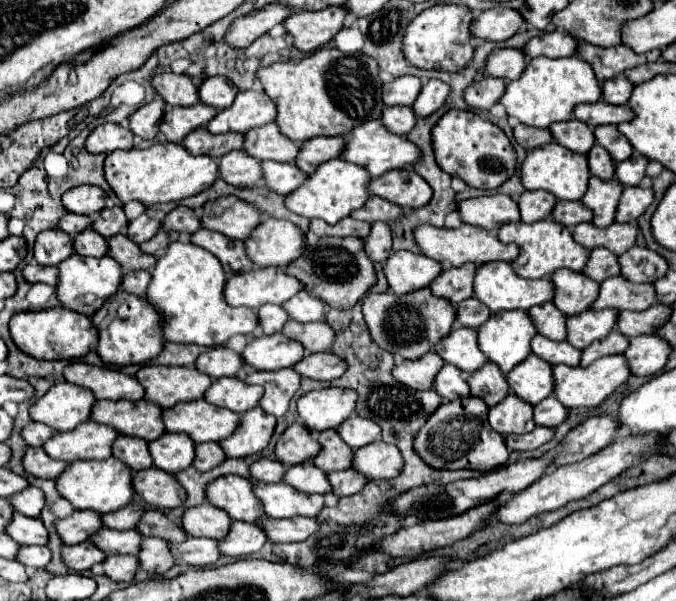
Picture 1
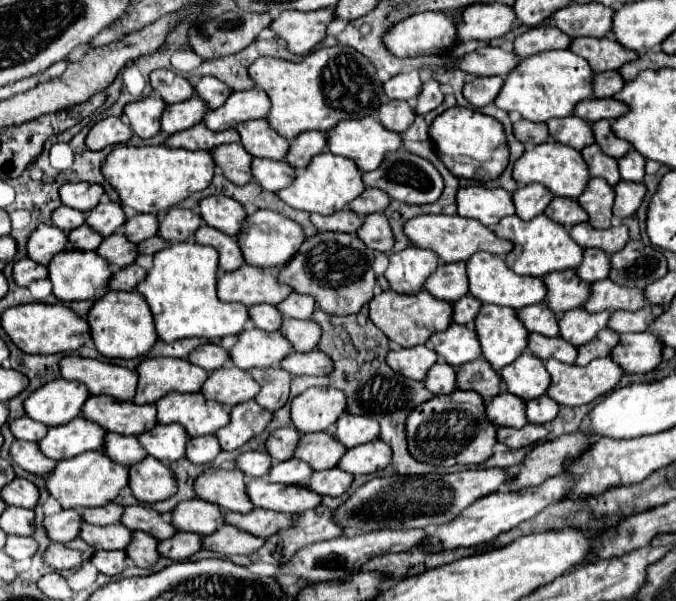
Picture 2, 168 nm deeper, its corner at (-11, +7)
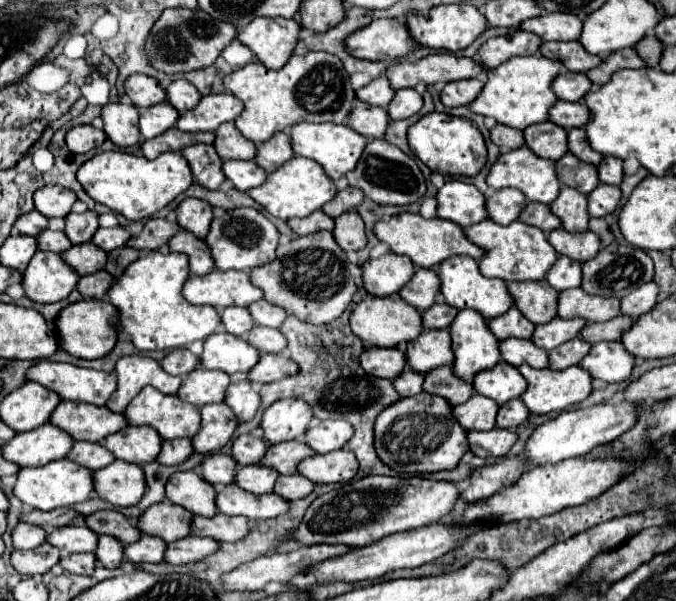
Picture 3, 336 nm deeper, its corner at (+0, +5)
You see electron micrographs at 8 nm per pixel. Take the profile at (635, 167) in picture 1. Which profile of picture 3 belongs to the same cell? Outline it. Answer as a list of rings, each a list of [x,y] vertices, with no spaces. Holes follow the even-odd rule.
[[[604,157],[596,169],[598,169],[600,183],[606,183],[606,185],[620,185],[624,177],[622,159],[616,159],[616,157]]]

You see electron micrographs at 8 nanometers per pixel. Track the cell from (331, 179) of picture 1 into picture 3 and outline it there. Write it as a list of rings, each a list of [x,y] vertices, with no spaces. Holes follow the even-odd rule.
[[[292,157],[282,167],[278,167],[274,173],[266,177],[266,181],[250,191],[250,197],[260,203],[270,215],[278,219],[290,219],[290,217],[306,217],[314,211],[318,211],[324,203],[328,203],[336,195],[334,181],[326,177],[322,167],[306,157]]]

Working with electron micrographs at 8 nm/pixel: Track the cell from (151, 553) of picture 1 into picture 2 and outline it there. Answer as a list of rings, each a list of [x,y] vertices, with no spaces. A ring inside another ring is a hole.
[[[133,533],[133,541],[127,547],[127,555],[135,561],[137,567],[151,569],[161,557],[159,557],[159,539],[151,537],[149,533]]]

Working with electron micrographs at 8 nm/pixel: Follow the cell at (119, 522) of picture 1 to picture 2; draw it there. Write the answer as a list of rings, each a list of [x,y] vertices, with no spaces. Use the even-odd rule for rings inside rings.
[[[111,503],[105,507],[95,507],[95,509],[83,509],[83,521],[85,523],[93,523],[93,525],[111,525],[111,523],[119,523],[123,517],[123,505]]]

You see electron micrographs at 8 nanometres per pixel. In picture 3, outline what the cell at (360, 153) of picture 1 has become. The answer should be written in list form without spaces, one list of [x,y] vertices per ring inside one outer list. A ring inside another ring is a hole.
[[[296,123],[290,129],[290,143],[296,155],[314,159],[316,163],[320,163],[320,167],[324,167],[324,173],[332,181],[338,181],[340,177],[344,177],[348,171],[356,167],[366,147],[366,137],[362,137],[360,133],[352,131],[346,125],[336,125],[336,123]]]

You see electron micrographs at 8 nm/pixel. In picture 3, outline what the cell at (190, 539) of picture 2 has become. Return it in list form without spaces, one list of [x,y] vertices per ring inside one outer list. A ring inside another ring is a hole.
[[[142,535],[136,543],[124,545],[124,557],[130,563],[160,563],[166,551],[166,543],[156,537]]]

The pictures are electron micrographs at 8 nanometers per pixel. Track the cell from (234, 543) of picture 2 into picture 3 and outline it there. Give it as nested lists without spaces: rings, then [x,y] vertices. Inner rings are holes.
[[[188,535],[184,539],[168,543],[162,561],[168,565],[186,565],[186,563],[200,561],[206,555],[212,555],[216,549],[218,549],[218,541],[208,537]]]

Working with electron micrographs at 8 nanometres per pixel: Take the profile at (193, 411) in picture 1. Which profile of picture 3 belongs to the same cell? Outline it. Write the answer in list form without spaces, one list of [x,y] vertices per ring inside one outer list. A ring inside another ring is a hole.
[[[144,387],[124,409],[128,425],[150,425],[162,439],[190,437],[200,427],[196,407],[180,401],[176,395],[164,395],[154,387]]]

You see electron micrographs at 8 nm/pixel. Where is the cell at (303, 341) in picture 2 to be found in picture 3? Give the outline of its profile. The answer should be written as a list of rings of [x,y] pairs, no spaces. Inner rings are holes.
[[[252,327],[248,335],[244,337],[252,347],[256,347],[260,353],[280,353],[288,343],[284,335],[278,329],[268,329],[268,327]]]

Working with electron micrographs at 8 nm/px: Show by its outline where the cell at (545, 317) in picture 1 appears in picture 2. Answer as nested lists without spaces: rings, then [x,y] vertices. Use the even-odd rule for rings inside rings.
[[[545,303],[523,307],[519,311],[519,319],[531,333],[541,333],[547,337],[559,335],[559,319],[555,313],[551,313],[551,309],[547,309]]]

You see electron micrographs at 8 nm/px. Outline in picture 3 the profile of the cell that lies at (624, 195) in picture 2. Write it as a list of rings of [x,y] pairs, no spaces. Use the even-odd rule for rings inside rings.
[[[598,185],[592,193],[588,193],[588,215],[590,217],[606,217],[610,215],[620,201],[620,189],[612,185]]]

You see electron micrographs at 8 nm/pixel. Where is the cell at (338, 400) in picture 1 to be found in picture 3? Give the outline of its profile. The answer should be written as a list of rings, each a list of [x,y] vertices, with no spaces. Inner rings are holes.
[[[280,399],[262,413],[262,439],[270,445],[300,439],[312,419],[312,407],[302,399]]]

